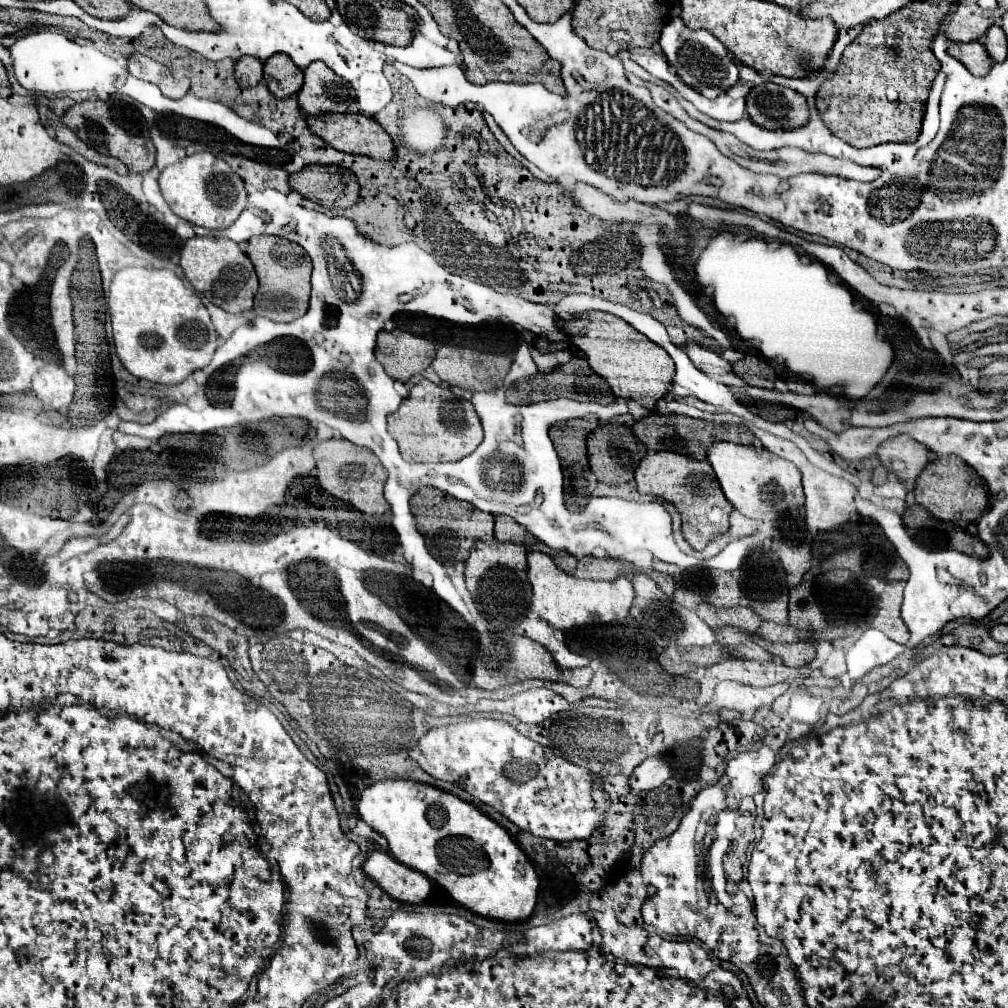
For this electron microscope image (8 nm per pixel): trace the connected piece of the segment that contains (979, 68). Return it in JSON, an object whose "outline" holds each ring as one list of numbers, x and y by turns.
{"outline":[[972,41,972,43,950,43,948,53,952,57,956,57,958,61,962,61,962,65,972,75,984,75,990,69,990,65,992,65,992,59,988,57,986,49,978,41]]}

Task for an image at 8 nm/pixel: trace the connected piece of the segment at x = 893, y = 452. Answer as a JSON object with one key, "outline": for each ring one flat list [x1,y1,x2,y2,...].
{"outline":[[898,435,898,437,884,441,876,453,878,453,878,459,882,461,882,465,888,471,894,471,900,481,914,481,930,461,930,451,922,443,914,441,910,435]]}

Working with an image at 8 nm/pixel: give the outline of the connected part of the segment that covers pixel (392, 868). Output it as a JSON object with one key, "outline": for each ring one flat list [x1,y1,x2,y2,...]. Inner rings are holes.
{"outline":[[374,851,368,857,368,861,364,863,364,873,368,877,372,877,392,899,398,899,402,903,422,903,428,897,430,887,432,887,430,879,426,875,422,875,422,873,418,873,418,871,414,871,414,869,402,865,402,863,398,863,392,855,388,855,384,851]]}

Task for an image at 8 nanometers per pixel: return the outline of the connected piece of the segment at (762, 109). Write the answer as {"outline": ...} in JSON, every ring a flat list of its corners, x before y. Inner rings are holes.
{"outline":[[774,83,754,87,746,97,746,111,756,125,770,131,792,131,810,119,806,97]]}

